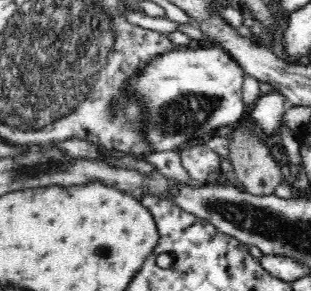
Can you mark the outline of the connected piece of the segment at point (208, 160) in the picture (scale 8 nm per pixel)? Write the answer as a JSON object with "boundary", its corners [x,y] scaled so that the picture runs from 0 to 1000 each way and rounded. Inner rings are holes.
{"boundary":[[[633,495],[588,509],[579,522],[585,567],[601,591],[640,629],[646,629],[672,591],[707,570],[704,529],[691,529],[669,498]]]}

